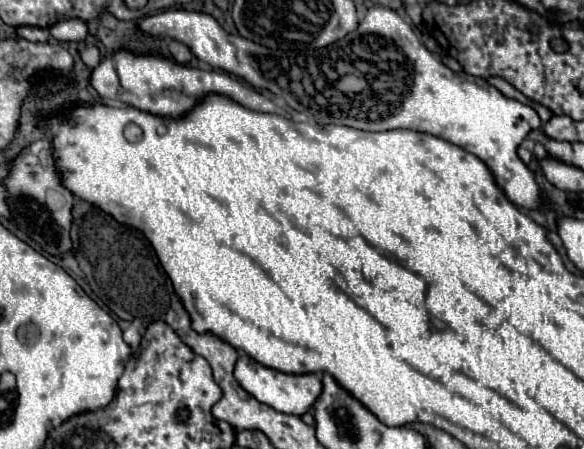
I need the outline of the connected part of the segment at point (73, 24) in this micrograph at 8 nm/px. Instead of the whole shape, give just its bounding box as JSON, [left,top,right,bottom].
[50,20,84,42]

